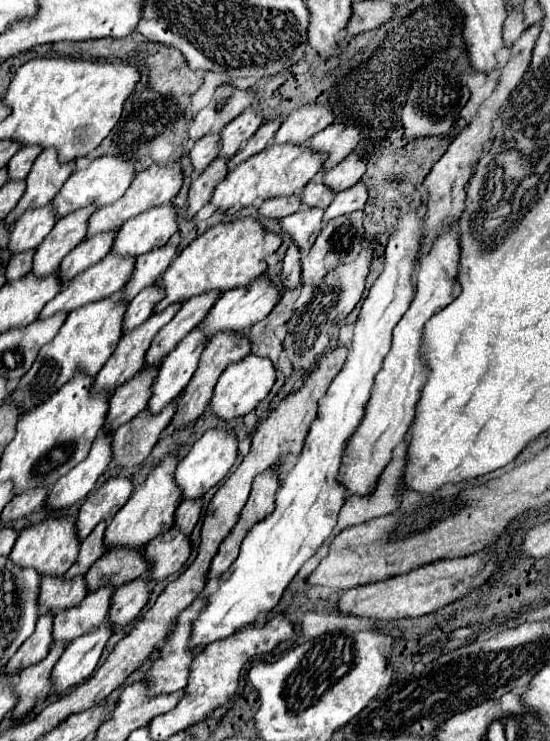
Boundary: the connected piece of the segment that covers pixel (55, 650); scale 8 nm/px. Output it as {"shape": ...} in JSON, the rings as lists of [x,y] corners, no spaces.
{"shape":[[[52,643],[50,653],[44,661],[20,671],[18,679],[22,679],[22,681],[18,683],[18,689],[16,689],[18,707],[14,707],[14,711],[12,711],[14,721],[20,721],[28,711],[32,711],[42,701],[42,697],[44,699],[48,697],[48,685],[50,685],[48,677],[50,677],[54,663],[60,659],[64,647],[66,647],[64,643]]]}

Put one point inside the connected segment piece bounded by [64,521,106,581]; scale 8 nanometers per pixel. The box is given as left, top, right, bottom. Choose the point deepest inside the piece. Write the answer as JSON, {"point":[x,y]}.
{"point":[91,550]}

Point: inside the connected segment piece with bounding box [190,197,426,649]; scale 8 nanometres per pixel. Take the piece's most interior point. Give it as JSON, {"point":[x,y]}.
{"point":[307,505]}

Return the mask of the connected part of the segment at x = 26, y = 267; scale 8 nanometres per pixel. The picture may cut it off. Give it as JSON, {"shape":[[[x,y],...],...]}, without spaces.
{"shape":[[[26,251],[26,253],[20,253],[20,255],[14,255],[6,267],[6,283],[12,283],[12,281],[18,281],[22,279],[24,275],[30,273],[32,269],[32,255],[34,251]]]}

